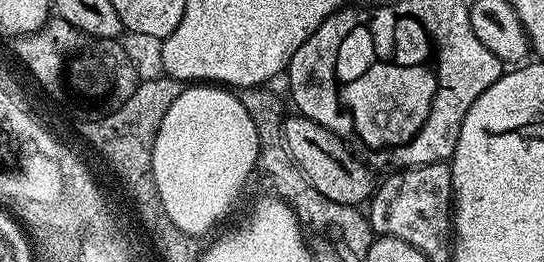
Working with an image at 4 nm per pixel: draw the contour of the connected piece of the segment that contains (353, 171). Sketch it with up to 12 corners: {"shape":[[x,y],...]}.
{"shape":[[298,114],[283,144],[312,186],[363,206],[376,173],[340,136]]}

